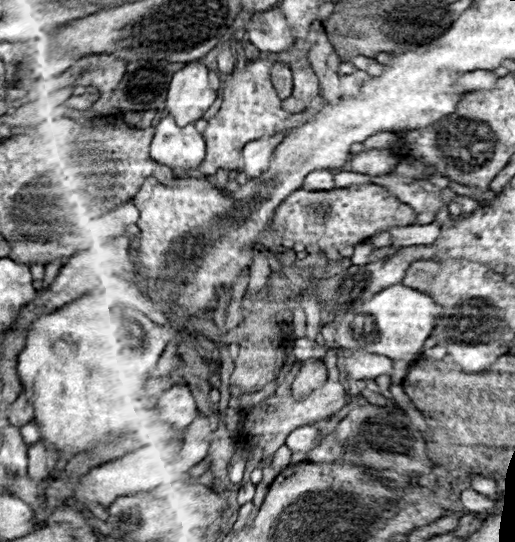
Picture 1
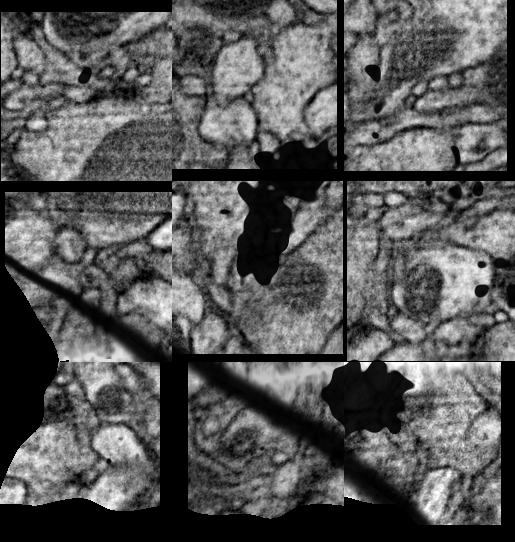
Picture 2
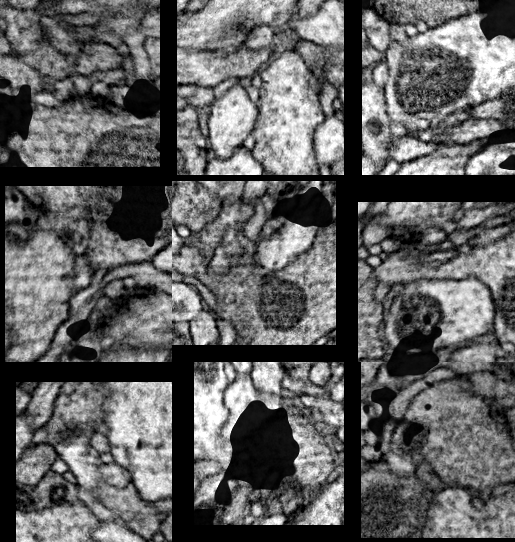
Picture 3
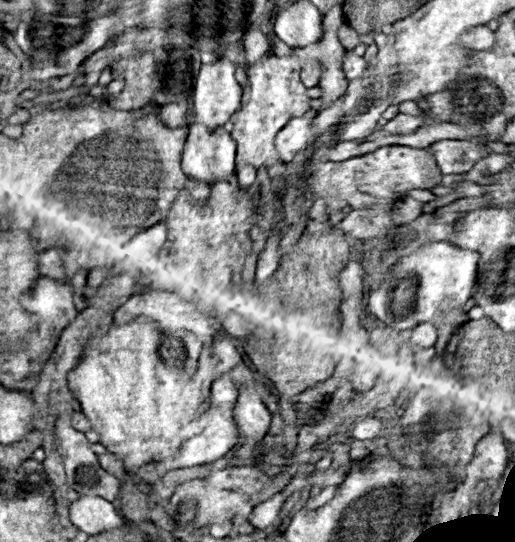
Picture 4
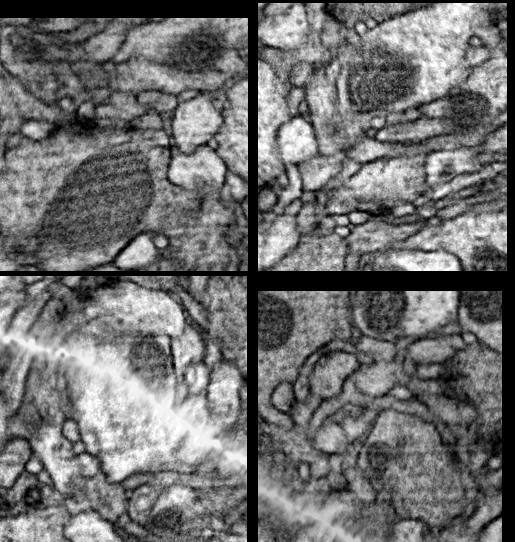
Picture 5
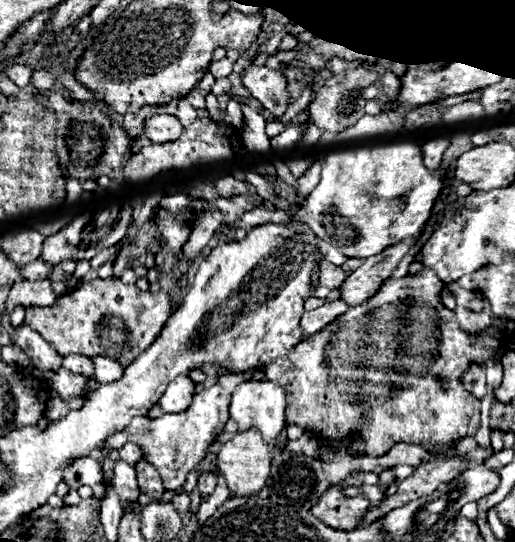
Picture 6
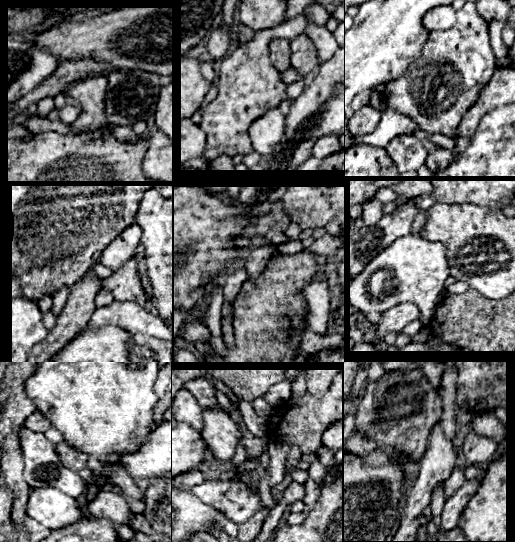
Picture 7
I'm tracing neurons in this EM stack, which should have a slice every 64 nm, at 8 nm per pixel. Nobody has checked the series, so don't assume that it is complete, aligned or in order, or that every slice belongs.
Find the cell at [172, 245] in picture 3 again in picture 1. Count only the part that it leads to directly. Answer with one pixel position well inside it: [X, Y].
[115, 222]

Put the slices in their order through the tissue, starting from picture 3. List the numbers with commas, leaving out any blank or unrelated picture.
3, 5, 2, 4, 7, 1, 6

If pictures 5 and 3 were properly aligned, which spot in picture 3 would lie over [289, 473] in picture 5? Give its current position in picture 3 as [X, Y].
[329, 437]

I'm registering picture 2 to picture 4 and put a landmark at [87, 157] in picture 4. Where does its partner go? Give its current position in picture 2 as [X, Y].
[113, 151]

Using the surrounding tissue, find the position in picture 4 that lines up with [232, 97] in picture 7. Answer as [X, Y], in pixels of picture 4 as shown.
[262, 106]

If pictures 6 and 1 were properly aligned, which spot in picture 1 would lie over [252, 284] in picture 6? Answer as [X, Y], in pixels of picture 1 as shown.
[200, 253]

